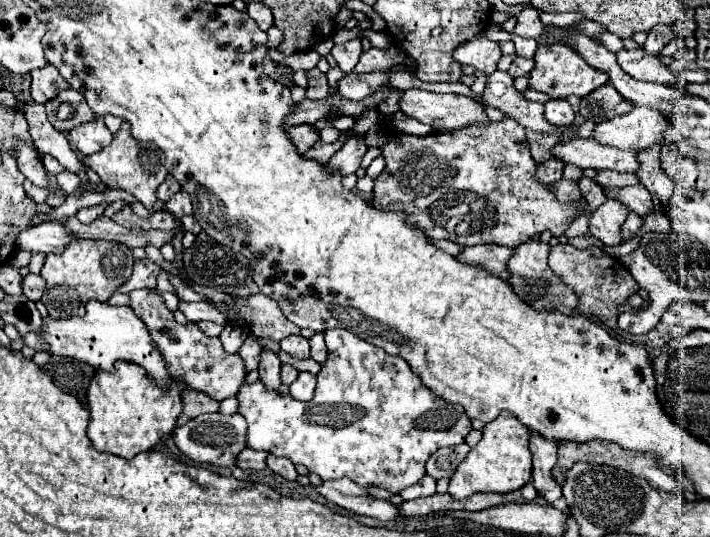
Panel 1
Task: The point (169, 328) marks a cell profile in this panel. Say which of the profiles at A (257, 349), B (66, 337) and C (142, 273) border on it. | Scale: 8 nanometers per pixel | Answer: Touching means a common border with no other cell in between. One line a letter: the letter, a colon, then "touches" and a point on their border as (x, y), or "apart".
A: touches (243, 360)
B: touches (158, 347)
C: touches (140, 288)

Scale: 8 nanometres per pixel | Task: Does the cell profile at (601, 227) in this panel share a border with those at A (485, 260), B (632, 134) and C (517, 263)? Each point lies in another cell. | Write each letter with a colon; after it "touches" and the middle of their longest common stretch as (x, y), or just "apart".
A: apart
B: apart
C: apart

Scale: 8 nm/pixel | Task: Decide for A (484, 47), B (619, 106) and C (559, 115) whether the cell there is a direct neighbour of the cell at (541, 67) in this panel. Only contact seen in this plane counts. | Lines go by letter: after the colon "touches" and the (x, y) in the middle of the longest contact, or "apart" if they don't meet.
A: apart
B: touches (595, 89)
C: touches (558, 98)

